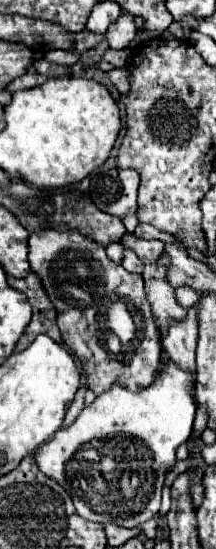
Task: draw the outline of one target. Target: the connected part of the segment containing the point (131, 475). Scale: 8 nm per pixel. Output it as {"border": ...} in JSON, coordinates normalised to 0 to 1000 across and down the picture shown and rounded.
{"border":[[[769,658],[750,676],[722,679],[713,698],[657,712],[611,716],[602,709],[528,701],[481,719],[444,723],[417,741],[380,745],[324,778],[259,785],[231,803],[157,821],[176,851],[324,898],[352,931],[389,945],[528,953],[546,960],[639,960],[731,934],[759,869],[815,843],[815,814],[843,811],[889,789],[907,752],[880,723],[889,694],[898,687],[880,676],[824,672],[796,658]]]}

